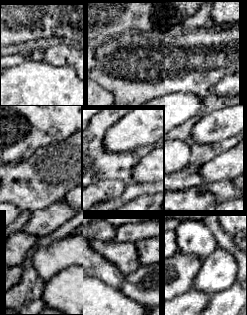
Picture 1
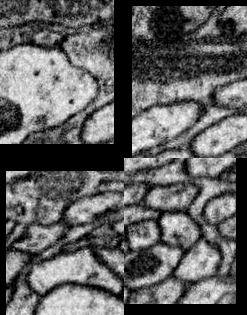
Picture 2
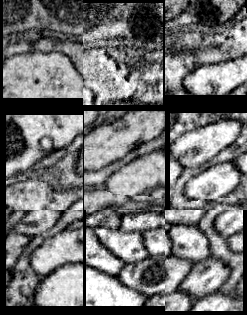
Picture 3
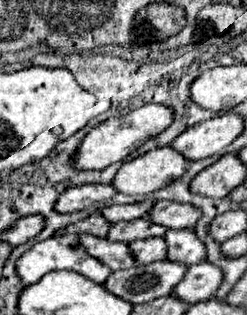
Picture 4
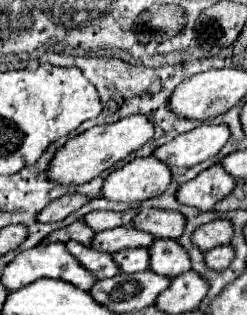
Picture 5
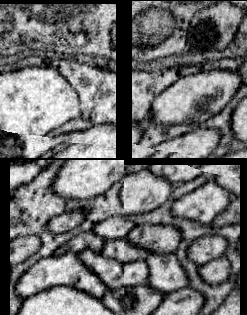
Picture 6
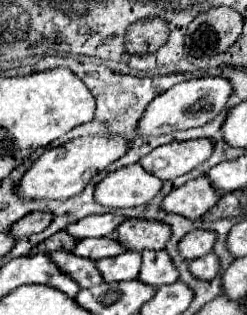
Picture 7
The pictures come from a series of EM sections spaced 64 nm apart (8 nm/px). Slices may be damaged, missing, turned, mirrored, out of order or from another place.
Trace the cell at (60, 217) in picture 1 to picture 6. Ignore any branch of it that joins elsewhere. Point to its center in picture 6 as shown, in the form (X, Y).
(17, 251)

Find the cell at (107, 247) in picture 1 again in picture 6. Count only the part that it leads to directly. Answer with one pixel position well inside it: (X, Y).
(112, 275)

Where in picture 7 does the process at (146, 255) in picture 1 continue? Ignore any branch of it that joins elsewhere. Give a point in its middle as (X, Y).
(126, 268)

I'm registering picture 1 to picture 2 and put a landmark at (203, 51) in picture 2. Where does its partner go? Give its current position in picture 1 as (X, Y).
(187, 46)

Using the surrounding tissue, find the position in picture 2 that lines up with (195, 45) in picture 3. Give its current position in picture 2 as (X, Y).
(212, 62)

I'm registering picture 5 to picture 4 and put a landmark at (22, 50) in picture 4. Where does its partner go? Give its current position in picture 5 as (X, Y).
(29, 46)

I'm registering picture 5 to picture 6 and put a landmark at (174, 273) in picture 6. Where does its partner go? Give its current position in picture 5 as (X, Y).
(171, 264)

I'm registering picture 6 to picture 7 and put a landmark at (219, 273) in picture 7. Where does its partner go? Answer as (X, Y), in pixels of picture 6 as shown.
(222, 282)

